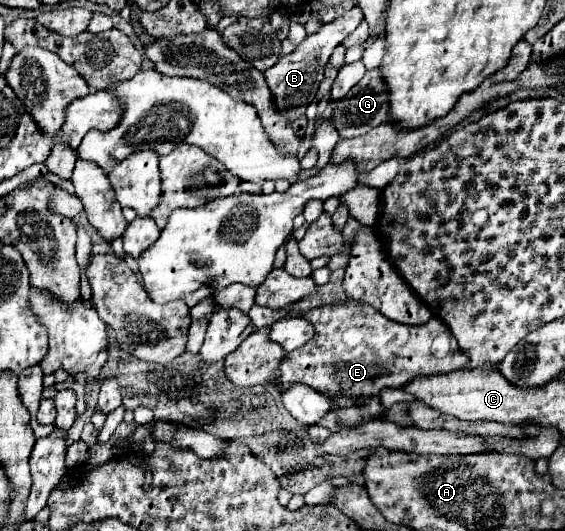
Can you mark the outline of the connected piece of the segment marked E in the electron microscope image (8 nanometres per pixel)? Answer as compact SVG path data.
M347 301L343 305L337 303L337 305L323 305L319 309L313 309L305 315L305 319L309 319L315 325L317 337L313 337L313 341L309 341L309 345L303 345L301 349L287 353L285 361L281 363L279 373L275 377L271 377L271 381L279 383L281 389L291 387L293 383L303 383L325 395L337 395L339 391L353 395L361 403L365 395L379 395L379 391L383 387L401 387L417 375L449 373L453 369L465 369L469 365L469 357L459 347L453 347L449 351L449 355L443 359L437 359L431 353L431 341L437 335L447 333L447 325L439 317L431 317L423 325L403 325L403 323L383 317L371 305L365 305L365 309L353 309L353 305L349 305L349 301Z

